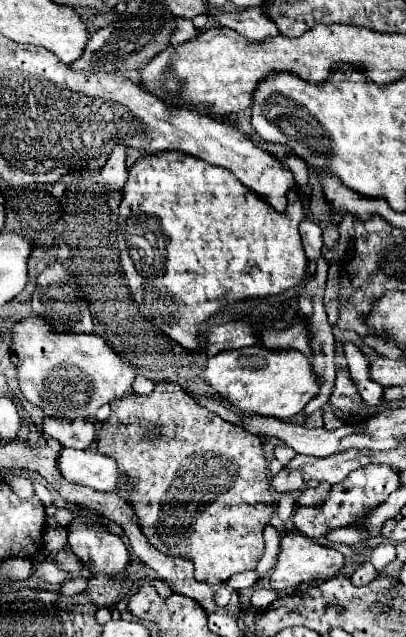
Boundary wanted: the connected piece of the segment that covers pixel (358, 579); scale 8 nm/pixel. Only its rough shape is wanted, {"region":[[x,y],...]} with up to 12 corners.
{"region":[[370,562],[352,574],[354,586],[366,586],[376,580],[376,568]]}

